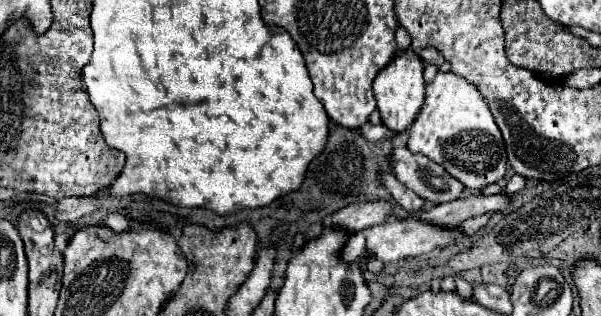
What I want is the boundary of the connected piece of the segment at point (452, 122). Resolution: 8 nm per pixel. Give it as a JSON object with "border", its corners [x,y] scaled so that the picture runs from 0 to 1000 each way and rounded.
{"border":[[[729,228],[722,259],[709,272],[705,335],[679,424],[682,481],[712,494],[782,601],[802,601],[812,582],[835,570],[842,544],[839,443],[805,310],[792,272],[752,228]]]}

